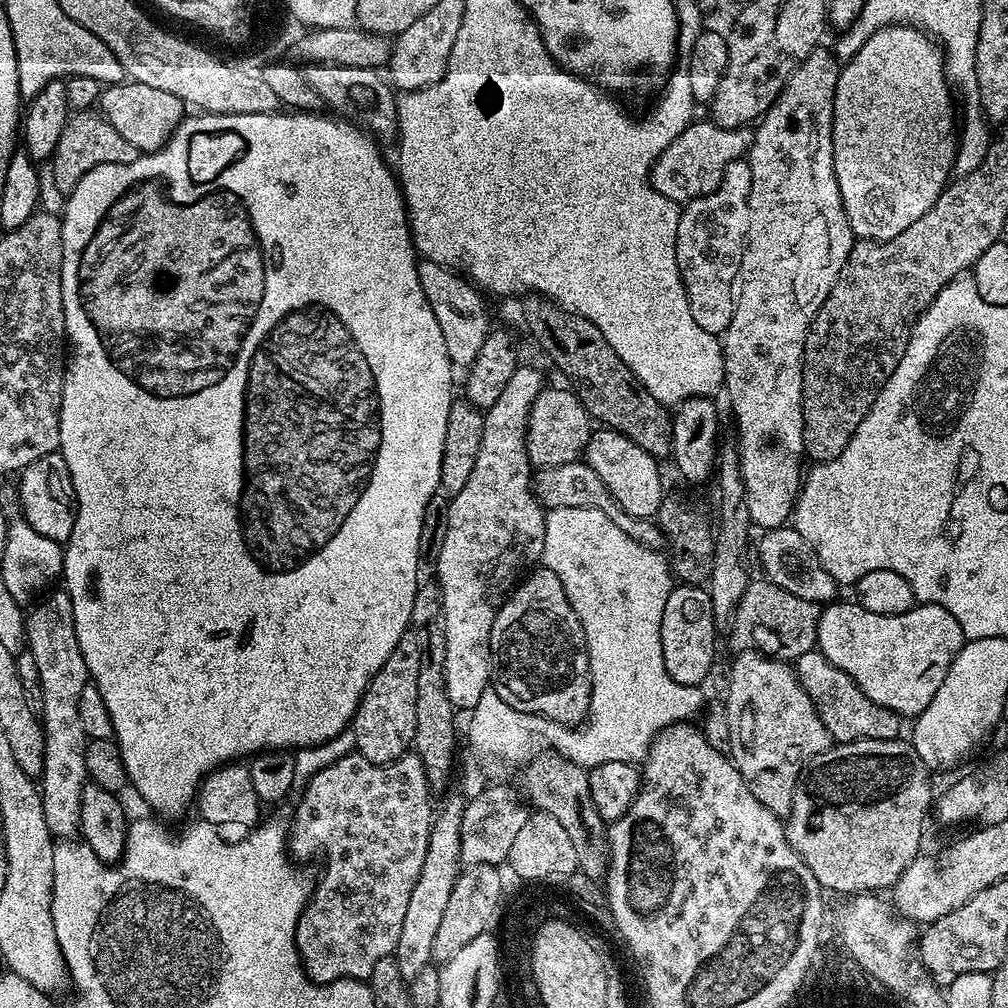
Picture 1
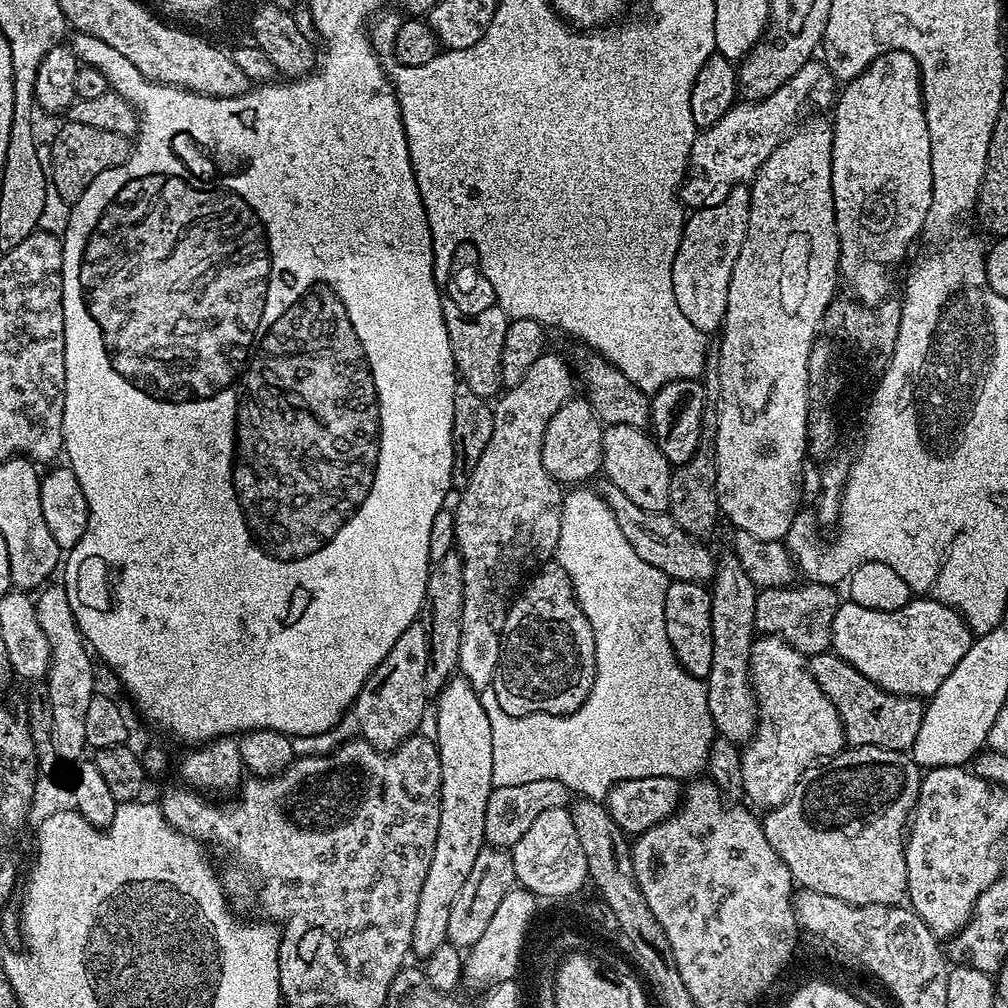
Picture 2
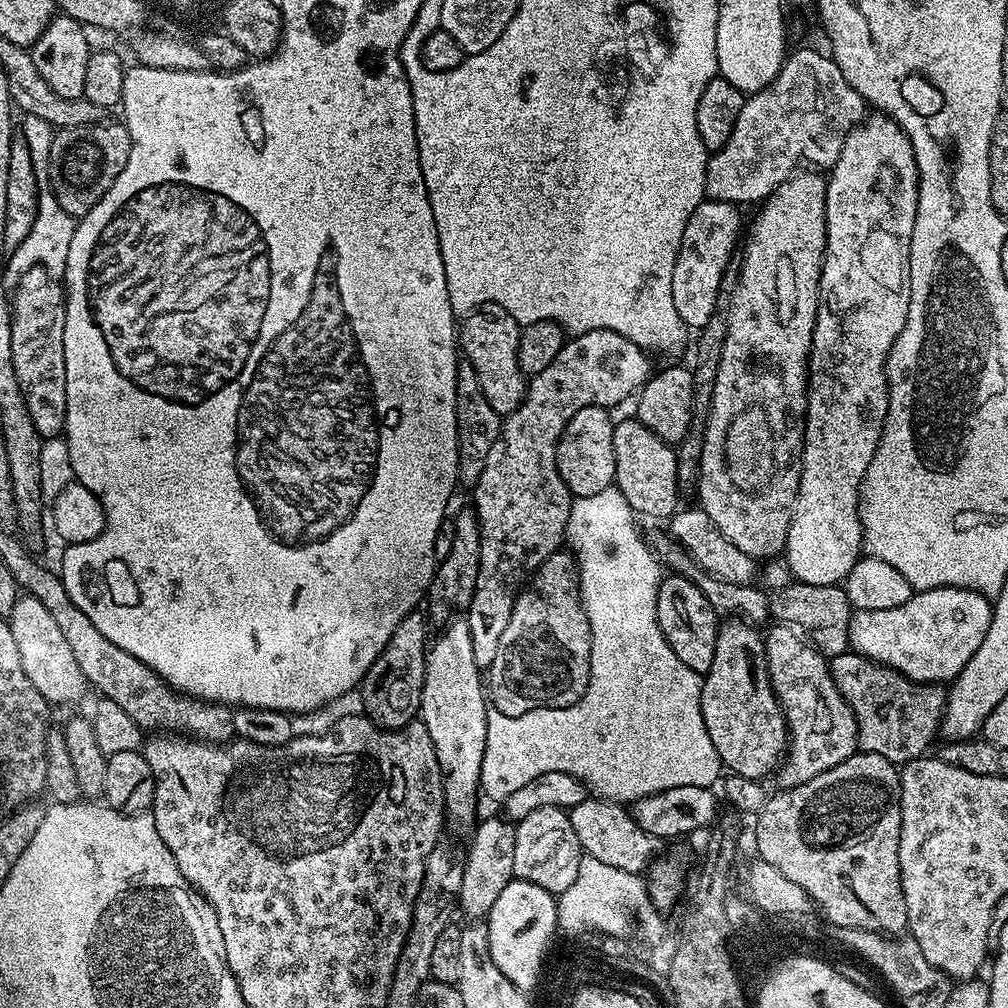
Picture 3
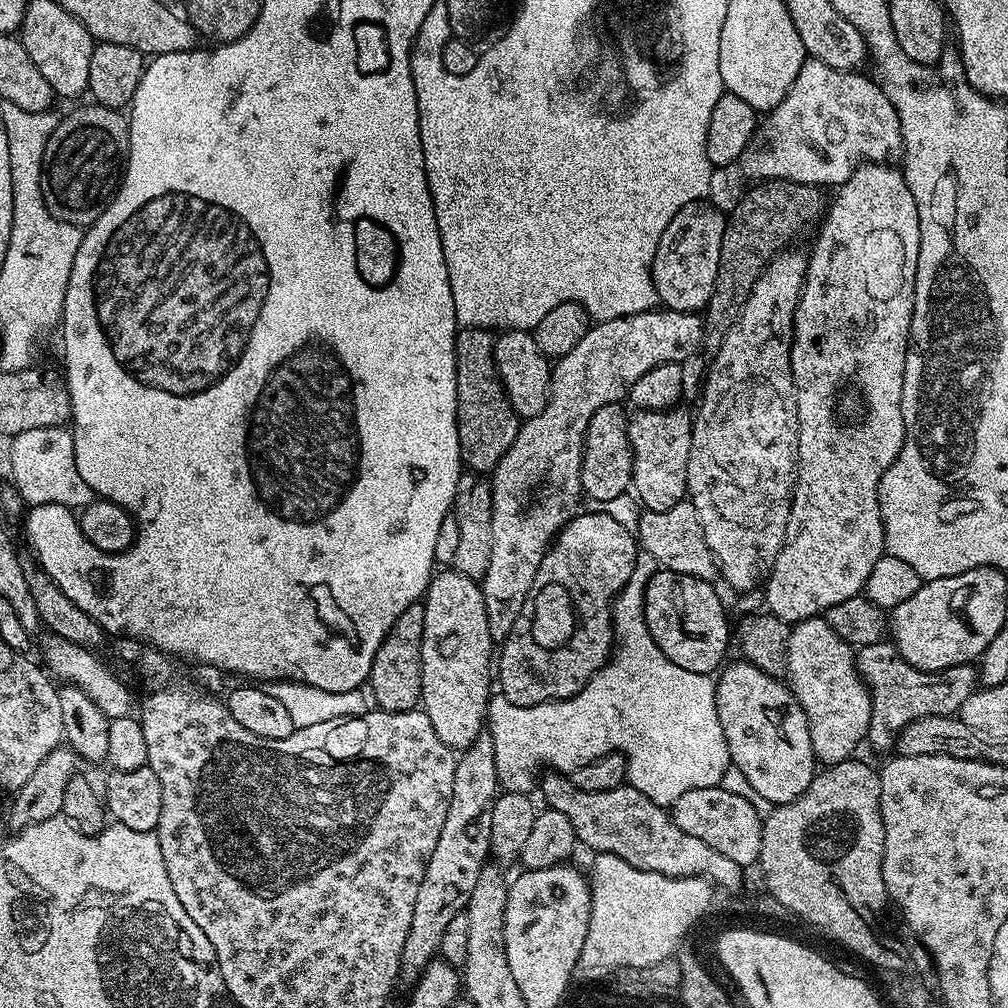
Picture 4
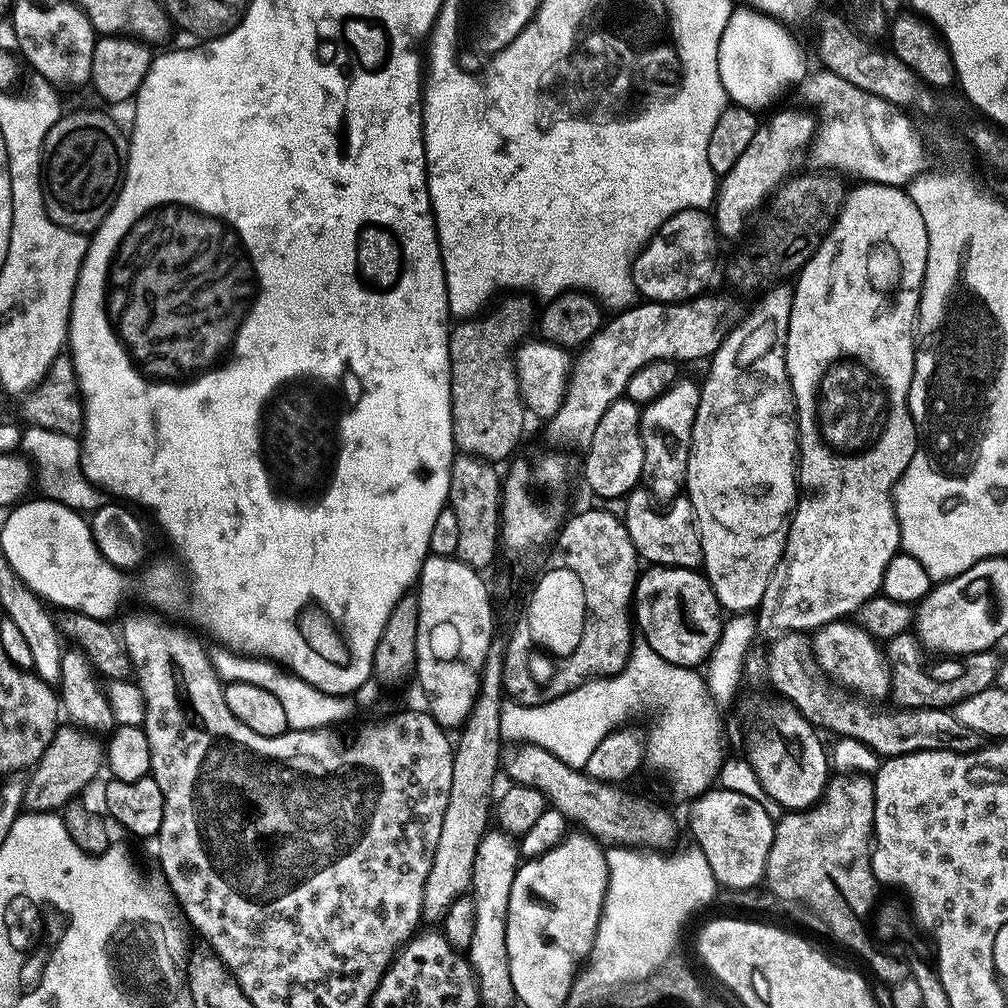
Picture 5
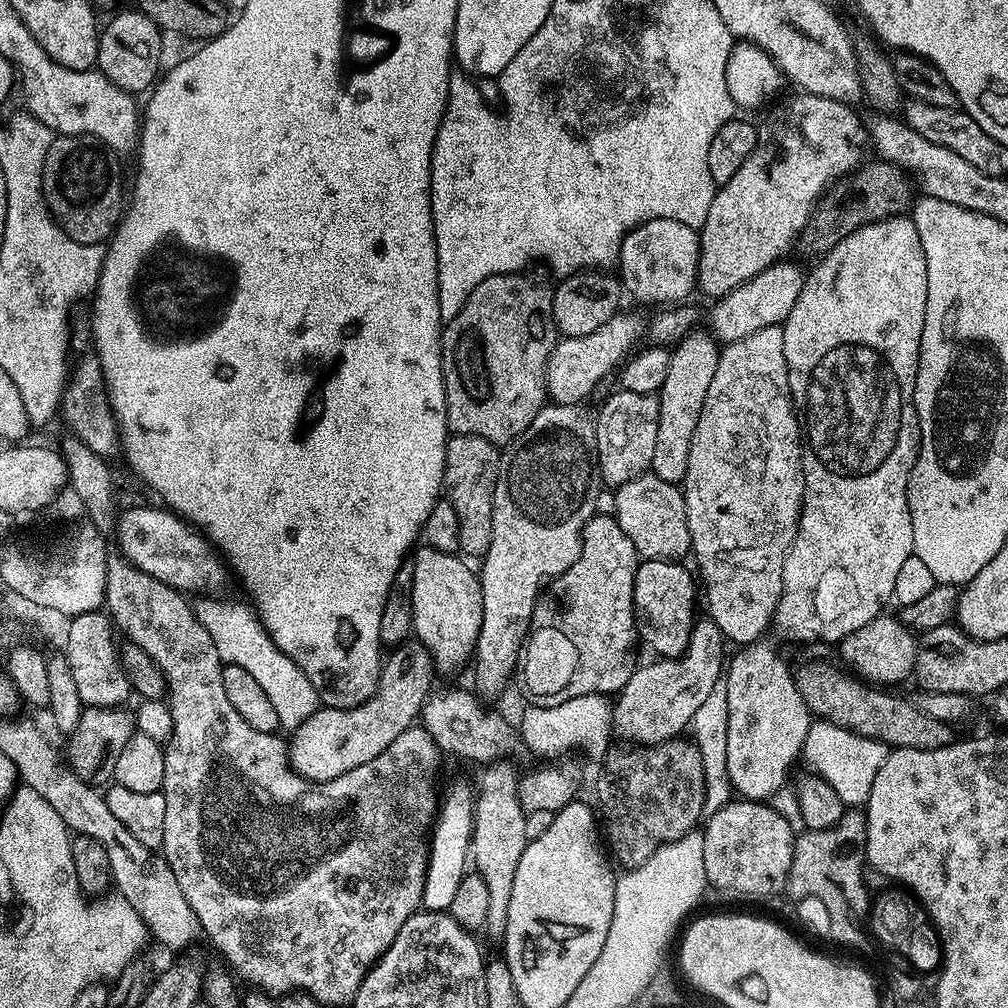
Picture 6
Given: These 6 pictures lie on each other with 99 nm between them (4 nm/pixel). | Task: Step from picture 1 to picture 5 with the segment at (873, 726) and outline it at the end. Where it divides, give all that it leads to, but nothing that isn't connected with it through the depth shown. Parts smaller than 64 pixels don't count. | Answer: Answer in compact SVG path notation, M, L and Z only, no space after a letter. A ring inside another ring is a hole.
M911 631L898 634L893 640L887 641L886 655L888 664L892 667L892 691L891 699L901 708L947 708L951 709L962 698L970 698L970 694L978 694L981 690L993 687L1000 676L1000 660L995 651L971 652L969 656L957 656L955 658L932 658L927 664L924 661L926 655L919 639Z

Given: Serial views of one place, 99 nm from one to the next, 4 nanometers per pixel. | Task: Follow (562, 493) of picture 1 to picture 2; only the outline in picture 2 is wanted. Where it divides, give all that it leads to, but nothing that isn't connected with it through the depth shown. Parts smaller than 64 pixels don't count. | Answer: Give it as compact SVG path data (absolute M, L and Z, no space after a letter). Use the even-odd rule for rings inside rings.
M607 482L601 484L598 491L612 508L614 522L618 522L618 530L622 530L626 542L630 542L630 550L634 550L634 554L638 554L642 562L650 562L650 566L662 570L662 574L668 577L669 581L685 580L707 585L716 577L717 557L712 556L711 550L704 545L707 543L697 542L693 536L686 534L686 530L682 530L682 526L674 522L669 512L642 510L642 506L630 502L630 498L626 498L626 494L618 490L618 486Z

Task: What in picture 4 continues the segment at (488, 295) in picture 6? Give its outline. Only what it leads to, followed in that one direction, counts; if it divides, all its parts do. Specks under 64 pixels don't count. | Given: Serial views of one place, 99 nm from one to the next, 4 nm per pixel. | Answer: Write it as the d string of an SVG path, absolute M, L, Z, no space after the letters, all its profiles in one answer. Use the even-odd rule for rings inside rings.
M460 328L456 334L456 425L463 467L477 474L491 474L510 450L522 423L500 385L492 357L494 336L483 328Z

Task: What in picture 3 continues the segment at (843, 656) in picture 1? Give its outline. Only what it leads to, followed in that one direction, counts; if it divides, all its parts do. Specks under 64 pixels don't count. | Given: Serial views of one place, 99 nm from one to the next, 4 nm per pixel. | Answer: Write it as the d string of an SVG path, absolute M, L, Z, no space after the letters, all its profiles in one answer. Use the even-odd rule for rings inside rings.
M935 588L916 592L910 602L902 602L902 606L894 606L894 610L853 611L848 642L851 651L865 656L867 660L886 664L919 684L947 685L956 679L966 662L974 658L974 650L982 646L982 638L986 638L986 630L990 630L992 605L989 597L969 588Z

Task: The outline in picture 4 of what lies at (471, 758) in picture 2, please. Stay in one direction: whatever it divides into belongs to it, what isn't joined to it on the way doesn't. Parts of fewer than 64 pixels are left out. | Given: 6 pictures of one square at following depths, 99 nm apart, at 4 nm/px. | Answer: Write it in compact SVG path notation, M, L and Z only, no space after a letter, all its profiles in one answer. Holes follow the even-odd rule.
M440 570L428 583L422 603L420 704L438 738L450 749L463 750L485 731L488 701L494 688L494 641L486 622L484 590L477 581L466 578L461 572Z

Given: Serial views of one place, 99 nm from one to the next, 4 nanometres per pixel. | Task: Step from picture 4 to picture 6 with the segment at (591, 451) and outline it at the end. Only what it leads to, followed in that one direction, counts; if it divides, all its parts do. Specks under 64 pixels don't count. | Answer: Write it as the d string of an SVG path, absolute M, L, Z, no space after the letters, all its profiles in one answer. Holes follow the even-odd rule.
M616 390L595 417L596 445L600 478L605 485L619 486L645 475L652 467L654 446L658 442L660 397Z

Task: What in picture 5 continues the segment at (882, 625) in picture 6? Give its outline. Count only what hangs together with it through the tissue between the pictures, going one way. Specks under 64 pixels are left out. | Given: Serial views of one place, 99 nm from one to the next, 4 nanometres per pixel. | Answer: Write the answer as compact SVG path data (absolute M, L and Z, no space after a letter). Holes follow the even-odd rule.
M847 619L823 624L821 628L815 629L812 649L824 672L839 681L843 687L876 702L883 701L880 699L891 693L892 667L888 664L885 649L881 641L876 640L859 624Z

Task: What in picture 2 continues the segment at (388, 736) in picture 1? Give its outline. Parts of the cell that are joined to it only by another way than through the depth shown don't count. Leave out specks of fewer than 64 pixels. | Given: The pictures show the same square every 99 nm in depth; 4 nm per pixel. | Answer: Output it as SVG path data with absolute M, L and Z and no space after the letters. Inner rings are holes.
M423 623L411 624L398 642L390 646L390 654L378 662L378 666L366 678L362 690L356 695L354 711L358 718L360 736L379 750L392 752L402 742L421 731L420 723L424 720L424 679L426 678L426 658L428 657L428 629Z

